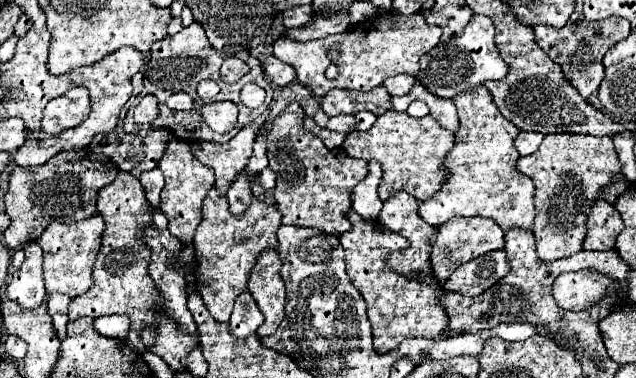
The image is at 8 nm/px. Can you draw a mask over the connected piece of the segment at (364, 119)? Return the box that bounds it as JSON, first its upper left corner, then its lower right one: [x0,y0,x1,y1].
[355,112,375,130]

